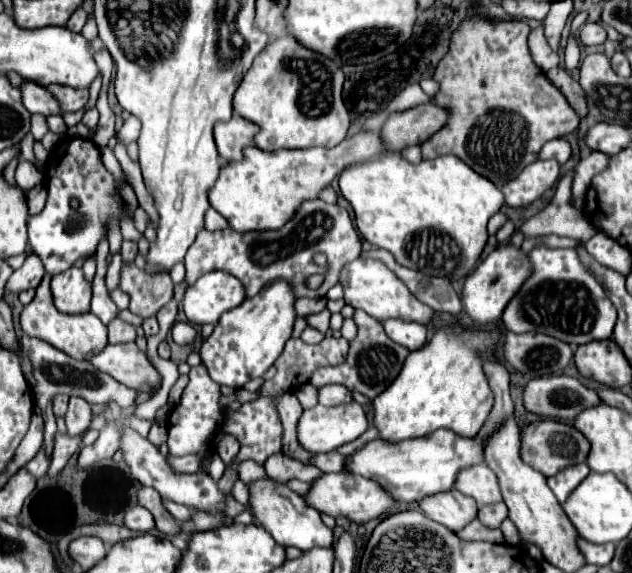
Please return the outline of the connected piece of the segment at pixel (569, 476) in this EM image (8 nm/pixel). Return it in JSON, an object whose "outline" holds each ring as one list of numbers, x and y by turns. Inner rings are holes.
{"outline":[[576,464,572,468,564,468,564,472,558,472,556,476,548,478,548,488,554,492,558,502,564,502,570,492,590,474,590,468,586,464]]}

